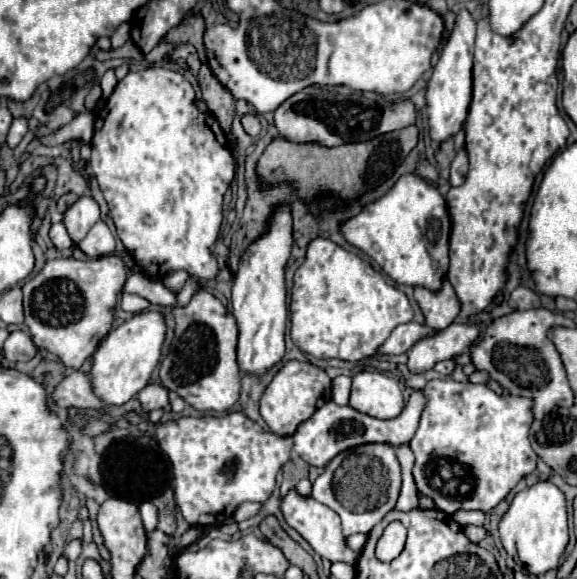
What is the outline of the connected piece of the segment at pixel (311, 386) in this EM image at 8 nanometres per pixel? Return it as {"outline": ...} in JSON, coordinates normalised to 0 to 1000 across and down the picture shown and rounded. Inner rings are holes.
{"outline":[[[499,622],[478,642],[471,660],[461,667],[461,674],[451,687],[451,715],[475,750],[506,753],[513,746],[513,739],[523,729],[530,729],[572,687],[575,687],[575,656],[565,646],[565,639],[558,639],[537,625]]]}

